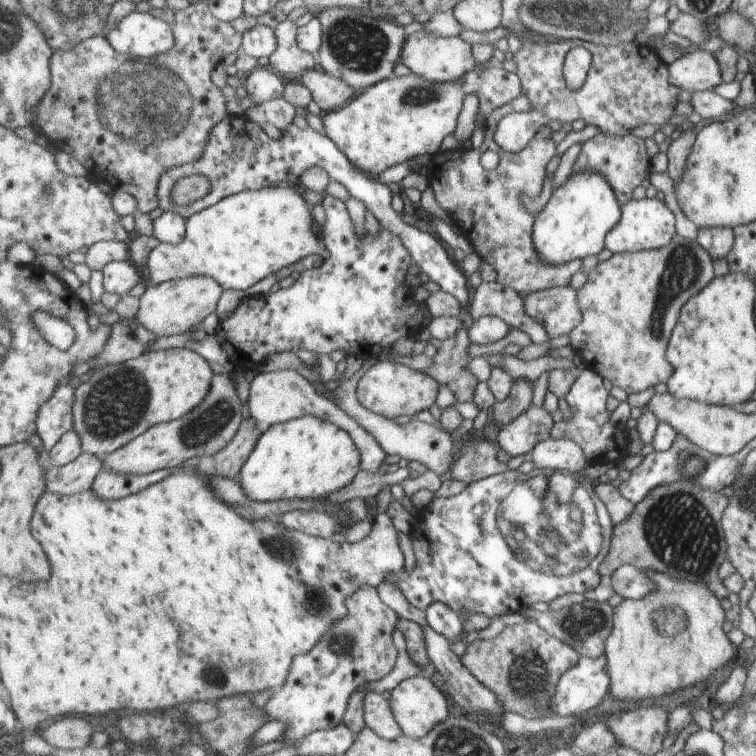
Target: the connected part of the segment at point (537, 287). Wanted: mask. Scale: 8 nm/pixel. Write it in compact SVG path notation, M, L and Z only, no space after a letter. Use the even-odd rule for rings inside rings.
M521 93L510 103L498 107L492 114L487 116L486 132L482 142L483 147L479 149L462 148L457 150L442 151L435 159L427 164L427 177L429 186L432 188L439 205L450 214L450 217L458 225L463 234L468 236L474 250L484 262L491 264L498 273L497 281L514 288L523 298L534 291L545 291L554 287L569 286L574 273L582 271L582 260L570 261L564 265L551 265L545 263L533 243L533 226L536 223L536 214L528 212L524 205L524 198L536 198L542 192L542 183L546 176L546 164L554 156L556 146L552 142L552 130L548 125L540 127L536 134L529 140L528 144L517 153L506 152L496 144L497 124L507 114L527 113L531 109L529 98ZM486 150L492 150L498 154L499 163L492 170L480 168L479 156Z

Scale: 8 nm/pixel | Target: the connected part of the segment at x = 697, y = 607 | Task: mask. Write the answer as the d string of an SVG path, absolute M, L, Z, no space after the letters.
M650 568L650 570L646 571L646 574L648 575L648 578L655 583L655 589L652 589L644 598L641 599L624 599L618 606L613 608L613 625L610 631L610 634L608 635L608 638L606 639L605 642L605 657L608 660L608 673L609 677L611 680L610 683L610 694L618 700L642 700L642 698L660 698L660 696L668 696L671 694L671 696L676 697L676 690L680 690L680 688L686 688L686 686L692 686L692 682L696 684L696 680L698 682L702 682L702 680L706 680L706 678L710 678L724 662L728 662L732 656L734 656L734 647L732 646L732 642L728 640L728 636L726 636L726 632L722 630L722 626L724 626L724 610L722 610L722 606L720 606L720 600L716 598L716 595L713 593L713 590L706 584L703 583L702 581L691 581L690 579L677 579L677 578L672 578L669 574L664 574L663 572L660 571L655 571L654 569Z

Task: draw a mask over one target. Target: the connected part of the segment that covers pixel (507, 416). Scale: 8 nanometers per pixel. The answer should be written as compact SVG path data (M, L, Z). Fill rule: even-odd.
M515 379L509 395L503 401L497 401L490 410L489 422L495 422L500 428L514 420L521 412L532 406L533 381Z

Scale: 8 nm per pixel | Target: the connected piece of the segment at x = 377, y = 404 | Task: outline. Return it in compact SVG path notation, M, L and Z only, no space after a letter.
M378 361L357 384L357 399L364 408L389 419L414 417L414 414L428 410L436 400L438 381L425 372L416 371L396 361Z

